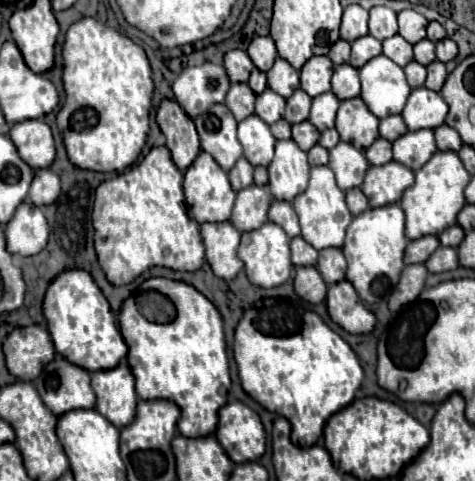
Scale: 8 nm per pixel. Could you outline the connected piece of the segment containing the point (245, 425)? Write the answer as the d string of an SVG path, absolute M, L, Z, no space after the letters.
M232 401L220 409L216 439L234 463L256 461L266 449L260 417L240 401Z

